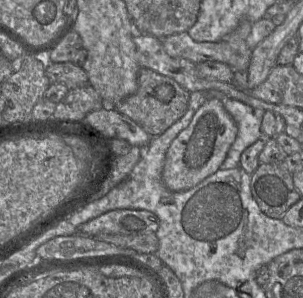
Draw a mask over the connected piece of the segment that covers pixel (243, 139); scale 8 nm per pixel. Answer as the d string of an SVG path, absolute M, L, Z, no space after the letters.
M231 98L223 99L222 103L238 129L236 138L220 168L227 170L240 166L243 151L262 137L261 122L265 110L253 108Z

